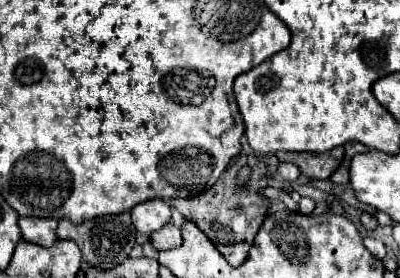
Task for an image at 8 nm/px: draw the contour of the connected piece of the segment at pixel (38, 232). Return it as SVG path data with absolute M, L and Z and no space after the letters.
M20 218L22 236L26 242L50 248L56 242L56 220L54 218Z

